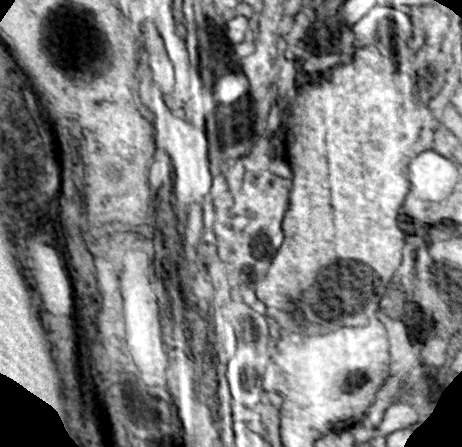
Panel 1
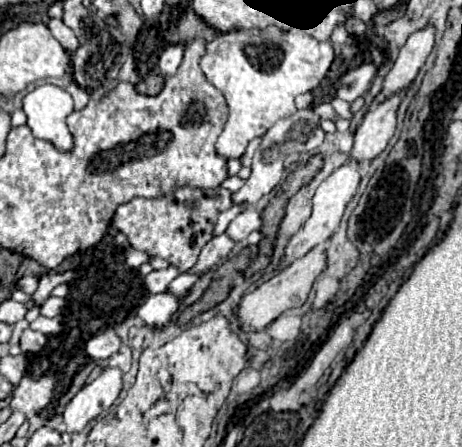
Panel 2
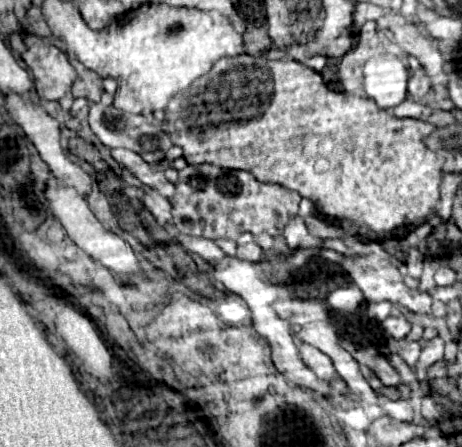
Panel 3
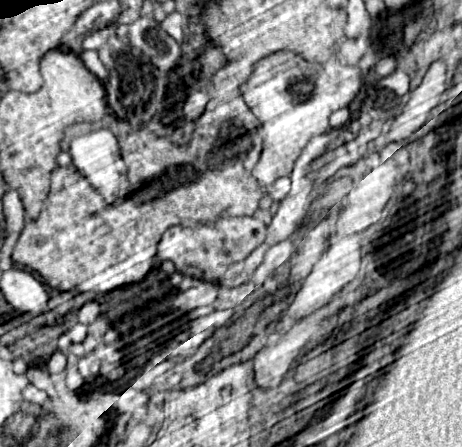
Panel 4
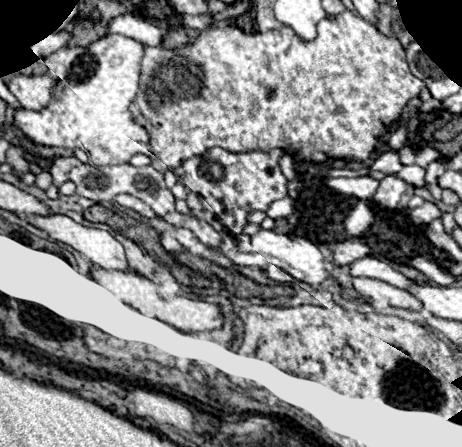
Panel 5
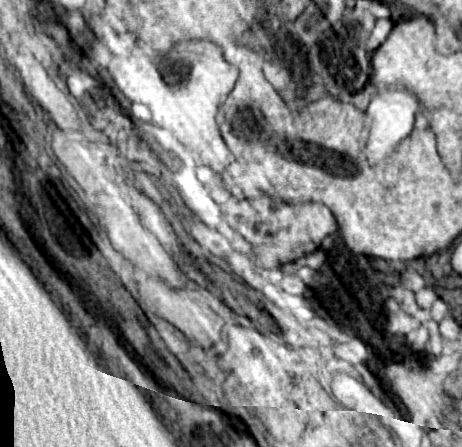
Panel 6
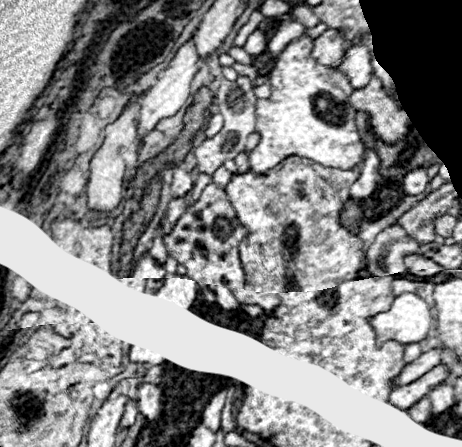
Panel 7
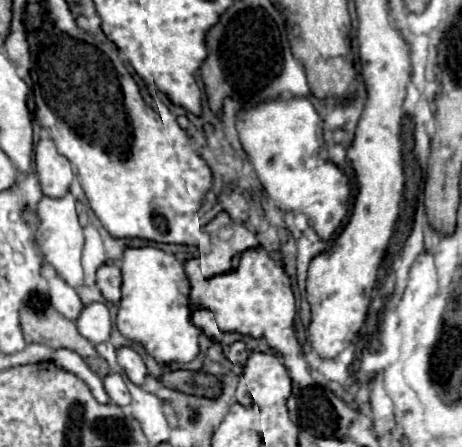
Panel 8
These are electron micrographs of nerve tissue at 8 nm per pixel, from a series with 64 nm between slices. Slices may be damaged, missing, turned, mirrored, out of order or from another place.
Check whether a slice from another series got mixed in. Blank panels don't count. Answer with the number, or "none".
8

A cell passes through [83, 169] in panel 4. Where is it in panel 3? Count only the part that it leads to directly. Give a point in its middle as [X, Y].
[386, 77]

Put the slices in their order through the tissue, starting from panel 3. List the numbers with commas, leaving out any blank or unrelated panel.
3, 1, 5, 7, 2, 6, 4

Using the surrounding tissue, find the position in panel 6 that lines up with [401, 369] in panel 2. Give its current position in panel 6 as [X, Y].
[77, 388]

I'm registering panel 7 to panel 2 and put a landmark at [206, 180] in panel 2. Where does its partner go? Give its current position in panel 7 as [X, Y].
[235, 207]

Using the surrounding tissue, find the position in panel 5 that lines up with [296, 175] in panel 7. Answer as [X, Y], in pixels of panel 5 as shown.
[155, 102]

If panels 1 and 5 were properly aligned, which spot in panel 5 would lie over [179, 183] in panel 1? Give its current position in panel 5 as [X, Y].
[278, 278]

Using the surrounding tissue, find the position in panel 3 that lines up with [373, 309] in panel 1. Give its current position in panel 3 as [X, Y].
[240, 57]

